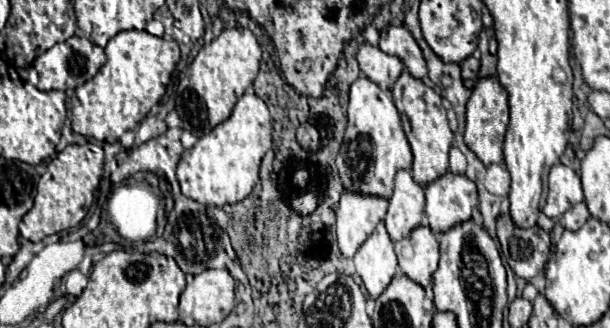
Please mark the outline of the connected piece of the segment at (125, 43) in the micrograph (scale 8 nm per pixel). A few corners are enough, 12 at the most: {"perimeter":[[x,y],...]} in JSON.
{"perimeter":[[118,32],[76,88],[74,132],[112,144],[160,102],[180,48]]}

